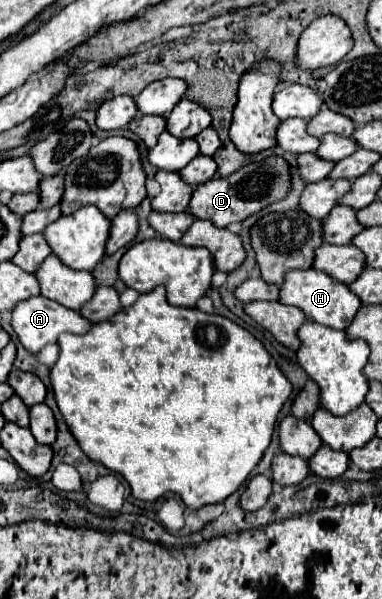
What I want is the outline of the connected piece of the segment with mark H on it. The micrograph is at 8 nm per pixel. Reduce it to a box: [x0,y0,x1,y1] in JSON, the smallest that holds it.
[279,269,361,331]

